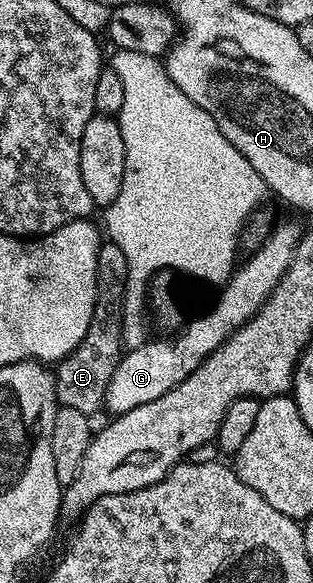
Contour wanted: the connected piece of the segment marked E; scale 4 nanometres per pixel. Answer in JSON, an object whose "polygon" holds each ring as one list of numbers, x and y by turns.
{"polygon":[[117,303,106,304,94,309,88,334,65,358,57,361,54,389,61,407,80,410,80,414,93,417,94,412,102,412,106,400,108,382,116,370,118,361,124,355,124,333,122,314]]}

